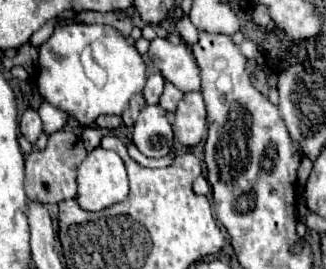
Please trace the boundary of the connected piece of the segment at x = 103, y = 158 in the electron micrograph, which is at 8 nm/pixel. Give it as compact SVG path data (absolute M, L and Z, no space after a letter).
M101 146L91 150L77 170L77 186L79 186L77 202L87 212L99 212L99 210L105 210L107 206L123 202L129 194L129 182L127 182L127 172L125 172L123 160L119 158L117 152L105 150Z

